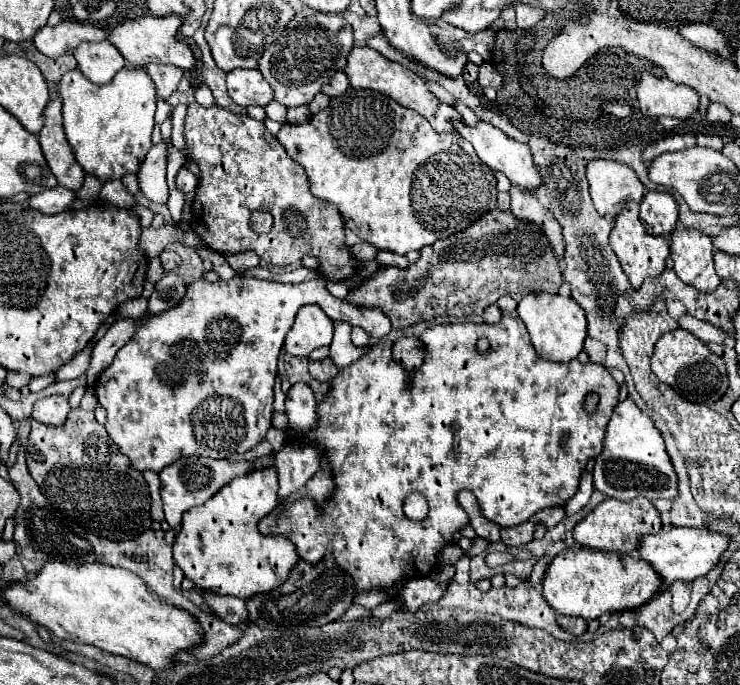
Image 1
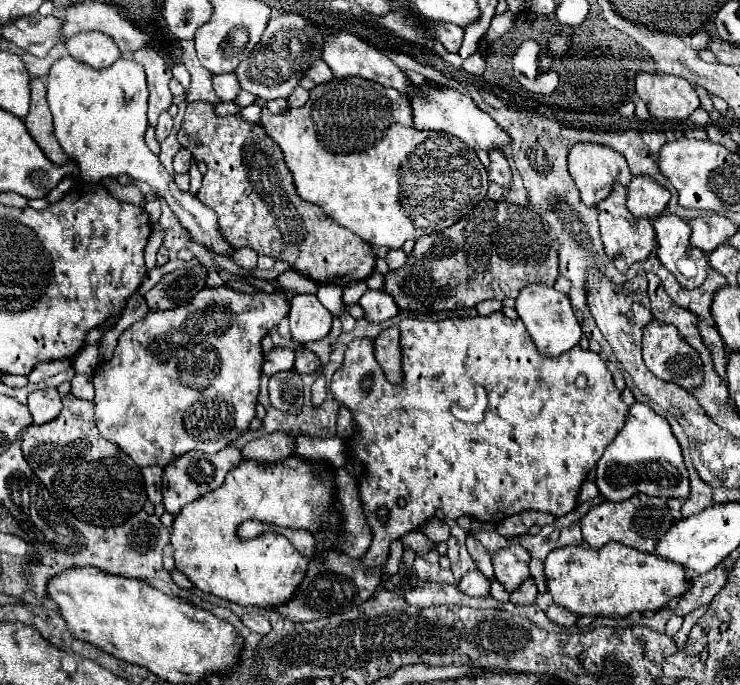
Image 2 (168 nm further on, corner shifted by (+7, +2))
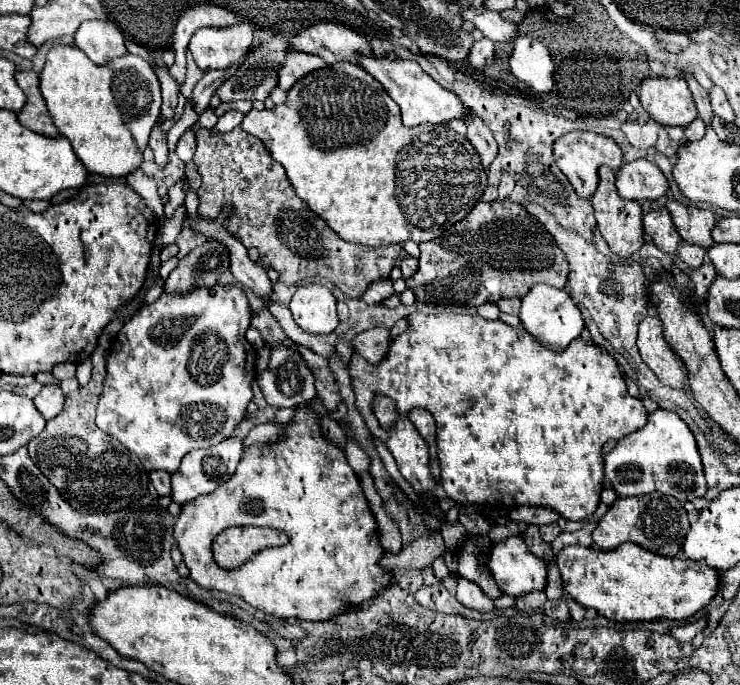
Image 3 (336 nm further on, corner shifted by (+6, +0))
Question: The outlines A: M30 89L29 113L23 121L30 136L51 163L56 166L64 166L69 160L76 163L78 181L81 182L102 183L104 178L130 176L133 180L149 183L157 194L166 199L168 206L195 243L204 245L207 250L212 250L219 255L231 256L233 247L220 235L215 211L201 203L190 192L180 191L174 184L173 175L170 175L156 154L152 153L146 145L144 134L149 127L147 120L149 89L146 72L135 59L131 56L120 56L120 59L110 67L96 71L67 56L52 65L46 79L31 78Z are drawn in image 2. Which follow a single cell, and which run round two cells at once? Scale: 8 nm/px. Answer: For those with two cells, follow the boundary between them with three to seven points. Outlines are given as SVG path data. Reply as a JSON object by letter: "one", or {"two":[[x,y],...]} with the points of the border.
{"A":{"two":[[45,79],[46,101],[52,116],[53,135],[69,159]]}}

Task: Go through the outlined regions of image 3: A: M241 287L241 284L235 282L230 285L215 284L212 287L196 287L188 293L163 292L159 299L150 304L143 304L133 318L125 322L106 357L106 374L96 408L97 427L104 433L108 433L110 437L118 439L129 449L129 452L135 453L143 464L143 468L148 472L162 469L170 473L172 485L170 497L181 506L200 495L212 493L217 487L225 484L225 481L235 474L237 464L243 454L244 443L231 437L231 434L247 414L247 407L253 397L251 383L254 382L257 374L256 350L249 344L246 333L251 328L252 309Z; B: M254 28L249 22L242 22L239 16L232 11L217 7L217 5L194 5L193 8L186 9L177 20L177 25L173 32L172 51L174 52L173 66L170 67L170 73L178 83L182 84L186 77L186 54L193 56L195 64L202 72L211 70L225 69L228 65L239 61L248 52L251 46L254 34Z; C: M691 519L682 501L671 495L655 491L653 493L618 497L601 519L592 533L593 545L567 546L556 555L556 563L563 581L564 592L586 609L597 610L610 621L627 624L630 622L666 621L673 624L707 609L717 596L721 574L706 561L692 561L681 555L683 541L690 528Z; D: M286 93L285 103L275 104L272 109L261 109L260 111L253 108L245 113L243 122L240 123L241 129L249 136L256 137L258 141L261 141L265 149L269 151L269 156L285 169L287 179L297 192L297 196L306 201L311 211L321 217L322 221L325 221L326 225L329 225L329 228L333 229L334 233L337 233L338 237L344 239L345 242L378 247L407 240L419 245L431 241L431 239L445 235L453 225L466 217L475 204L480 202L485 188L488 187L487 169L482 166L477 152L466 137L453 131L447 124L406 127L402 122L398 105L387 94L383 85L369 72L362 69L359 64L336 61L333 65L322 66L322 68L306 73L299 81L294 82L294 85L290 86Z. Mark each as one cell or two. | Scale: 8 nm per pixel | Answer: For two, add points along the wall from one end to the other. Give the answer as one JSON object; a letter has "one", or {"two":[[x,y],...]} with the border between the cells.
{"A":{"two":[[230,437],[228,436],[210,446],[187,452],[182,457],[179,466],[171,474]]},"B":{"two":[[241,21],[223,28],[200,28],[188,40],[188,52]]},"C":{"two":[[593,545],[606,550],[614,548],[621,542],[629,541],[665,556],[680,555]]},"D":"one"}

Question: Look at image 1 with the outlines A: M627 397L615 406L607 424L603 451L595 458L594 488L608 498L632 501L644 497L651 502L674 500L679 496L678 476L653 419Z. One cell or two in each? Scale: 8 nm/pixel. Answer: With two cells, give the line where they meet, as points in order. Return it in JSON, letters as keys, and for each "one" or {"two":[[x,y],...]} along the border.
{"A":"one"}

